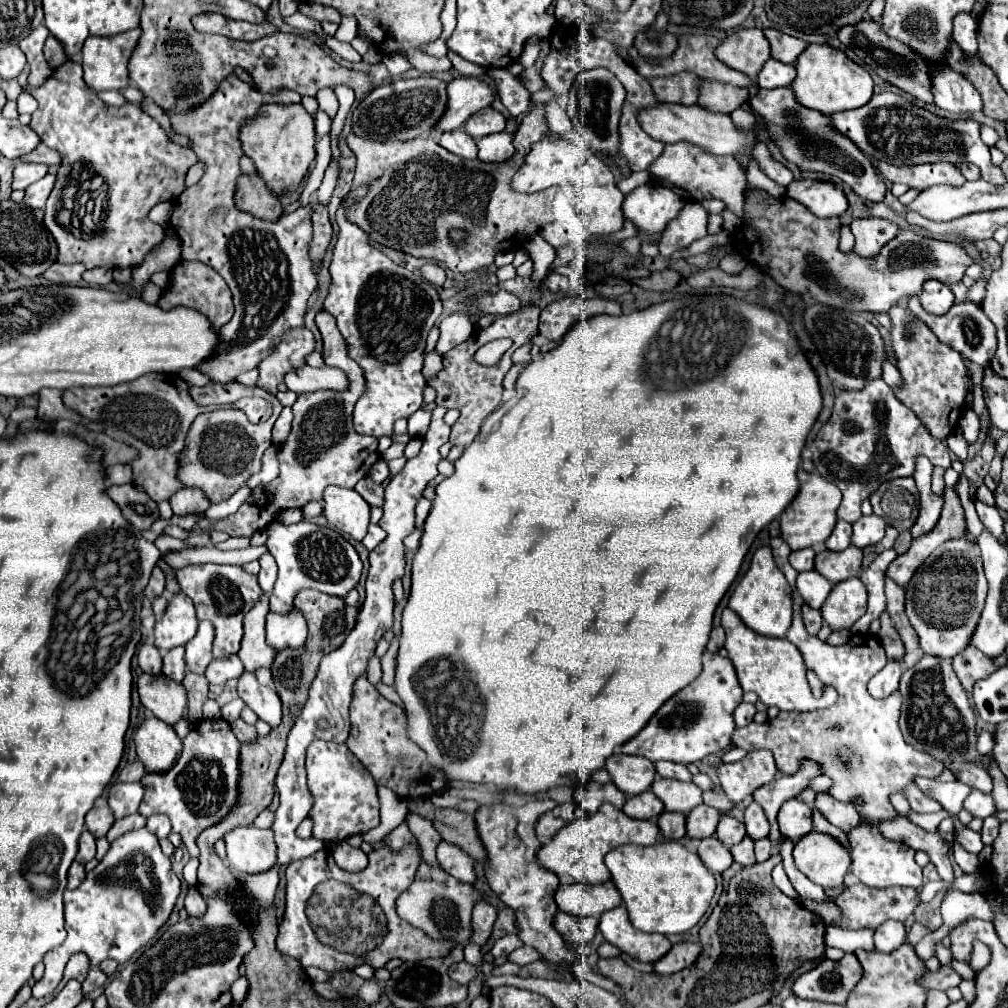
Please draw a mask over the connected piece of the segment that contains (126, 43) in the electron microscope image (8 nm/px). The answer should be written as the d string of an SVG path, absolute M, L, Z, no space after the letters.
M135 28L135 30L127 30L127 32L121 32L121 34L115 34L115 36L91 36L85 40L85 46L83 46L83 78L85 78L85 84L95 90L95 92L103 92L103 90L123 90L129 86L129 58L137 46L137 40L141 36L141 28Z

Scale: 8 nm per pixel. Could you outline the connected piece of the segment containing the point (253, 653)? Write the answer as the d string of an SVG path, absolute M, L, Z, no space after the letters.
M263 592L257 604L245 614L245 634L241 640L239 658L245 666L245 670L257 670L257 668L269 668L275 658L275 650L265 640L265 614L269 612L269 596Z

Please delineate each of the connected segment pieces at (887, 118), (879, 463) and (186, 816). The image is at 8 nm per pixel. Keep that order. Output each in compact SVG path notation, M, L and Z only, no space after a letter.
M893 92L873 94L873 98L865 106L849 112L837 112L831 118L837 130L841 130L841 134L853 138L853 142L857 142L857 146L861 146L861 150L875 160L885 160L895 166L911 166L939 160L951 164L971 162L979 166L983 180L995 186L1007 184L1001 168L991 162L989 146L981 140L979 124L975 120L939 118L929 110L913 106L903 96Z
M883 378L869 380L861 390L839 392L829 422L817 432L815 440L809 442L809 450L813 454L815 472L843 492L837 516L851 524L861 518L861 502L869 498L879 484L913 474L917 454L925 454L933 466L945 470L951 466L949 448L931 434L925 434L917 416L897 402Z
M201 720L181 740L183 752L167 772L153 772L141 778L145 796L139 812L149 818L153 814L167 814L173 832L177 832L191 858L199 856L195 838L197 832L225 818L237 800L237 750L241 742L235 738L229 722Z

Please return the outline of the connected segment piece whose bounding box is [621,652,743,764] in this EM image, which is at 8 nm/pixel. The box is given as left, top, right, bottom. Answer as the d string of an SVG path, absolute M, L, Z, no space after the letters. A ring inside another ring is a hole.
M705 652L703 654L703 672L699 674L699 678L693 680L689 686L685 686L681 692L677 692L673 698L669 698L653 714L653 718L647 722L647 726L635 738L625 742L621 746L621 750L625 754L641 754L641 756L649 758L651 762L671 760L671 762L679 762L679 764L689 764L689 762L703 760L705 756L721 752L731 744L733 730L737 728L735 720L733 720L733 712L741 704L741 698L743 698L743 690L739 686L739 680L737 680L737 674L735 674L735 668L733 668L731 660L721 658L719 654Z

